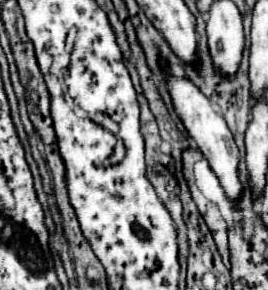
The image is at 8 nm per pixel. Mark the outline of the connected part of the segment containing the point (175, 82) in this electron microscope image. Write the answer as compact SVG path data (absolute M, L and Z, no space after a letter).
M170 75L168 77L168 89L170 89L170 95L172 95L172 101L174 101L174 109L176 113L180 115L184 127L188 129L190 137L194 139L194 143L198 145L200 153L206 157L206 161L210 163L212 171L216 173L226 197L232 201L232 203L238 203L244 195L244 185L240 181L240 175L238 175L238 161L240 161L240 151L234 143L234 137L224 121L224 117L220 113L216 113L212 109L212 103L198 91L198 87L194 87L186 77L174 77Z

